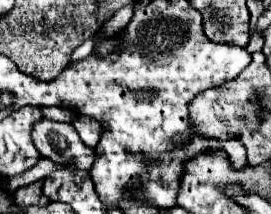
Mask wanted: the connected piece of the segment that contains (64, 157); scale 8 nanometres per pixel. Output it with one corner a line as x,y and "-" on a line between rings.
42,119
32,129
32,139
38,151
60,165
72,163
80,171
90,171
96,161
96,151
86,147
70,123

